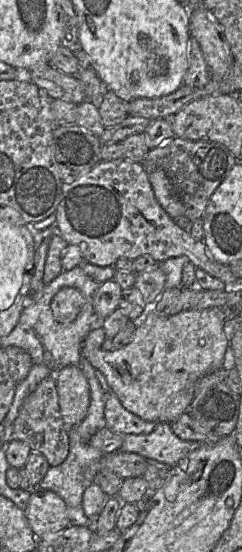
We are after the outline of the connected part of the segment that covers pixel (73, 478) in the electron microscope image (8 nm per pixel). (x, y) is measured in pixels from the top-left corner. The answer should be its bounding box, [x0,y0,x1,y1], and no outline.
[38,355,106,528]

